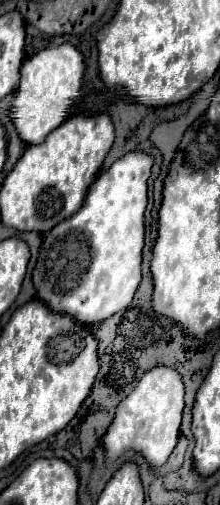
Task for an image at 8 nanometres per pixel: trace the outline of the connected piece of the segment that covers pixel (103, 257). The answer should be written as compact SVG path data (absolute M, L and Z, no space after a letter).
M131 151L123 155L93 181L83 207L43 237L33 285L49 309L67 313L83 325L97 325L129 307L141 283L143 213L151 167L153 157L147 153Z

